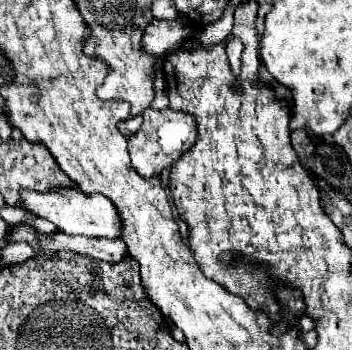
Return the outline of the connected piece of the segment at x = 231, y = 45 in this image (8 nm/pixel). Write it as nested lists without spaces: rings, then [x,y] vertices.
[[[234,38],[234,40],[228,42],[226,54],[228,54],[228,60],[230,60],[230,66],[232,66],[234,74],[240,74],[240,54],[242,54],[242,50],[244,50],[244,46],[242,46],[240,40]]]

